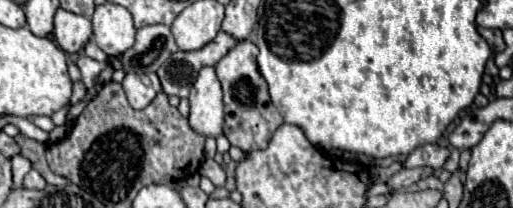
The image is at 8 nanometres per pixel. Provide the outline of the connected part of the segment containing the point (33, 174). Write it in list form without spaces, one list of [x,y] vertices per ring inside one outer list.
[[[31,170],[31,172],[25,176],[23,186],[25,186],[25,188],[33,188],[33,190],[41,190],[41,188],[47,186],[47,182],[43,180],[43,176],[41,176],[37,170]]]

